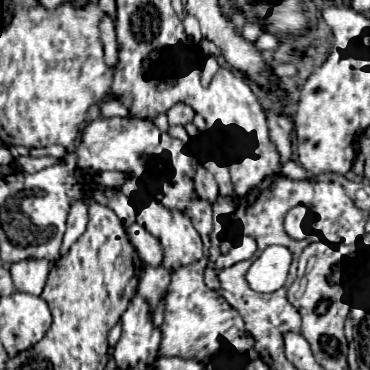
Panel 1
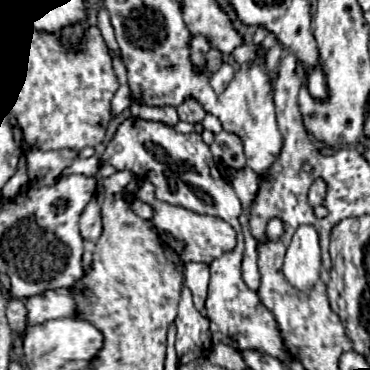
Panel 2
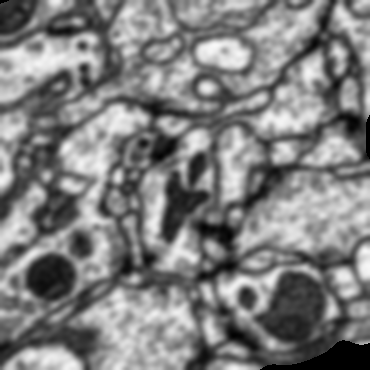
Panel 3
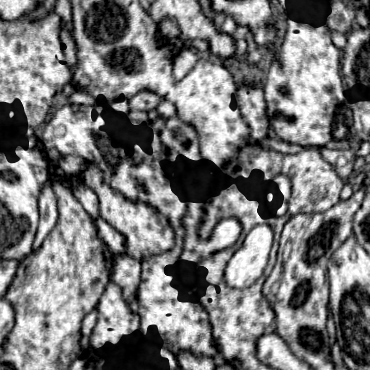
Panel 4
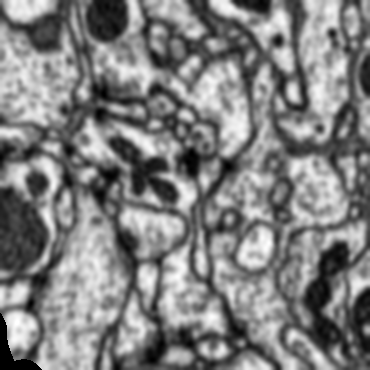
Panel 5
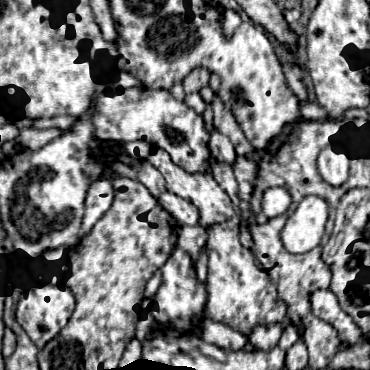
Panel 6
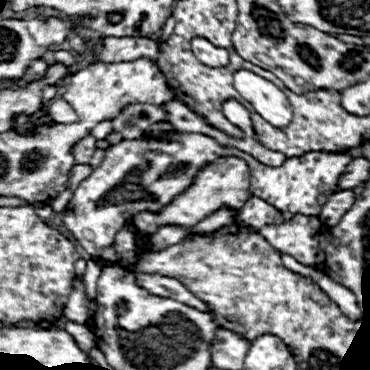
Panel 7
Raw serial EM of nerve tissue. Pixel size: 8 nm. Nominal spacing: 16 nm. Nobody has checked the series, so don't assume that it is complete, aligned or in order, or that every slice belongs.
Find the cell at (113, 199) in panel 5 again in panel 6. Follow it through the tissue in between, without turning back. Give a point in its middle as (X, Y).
(212, 202)

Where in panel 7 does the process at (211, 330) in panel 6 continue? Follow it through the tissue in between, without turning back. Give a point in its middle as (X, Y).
(340, 202)

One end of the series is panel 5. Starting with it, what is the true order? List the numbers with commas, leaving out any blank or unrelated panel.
5, 2, 3, 7, 4, 1, 6

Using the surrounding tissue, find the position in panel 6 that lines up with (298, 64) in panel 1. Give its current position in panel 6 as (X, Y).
(299, 10)

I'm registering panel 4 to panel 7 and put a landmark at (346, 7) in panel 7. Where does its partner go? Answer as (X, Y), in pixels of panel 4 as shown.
(360, 320)

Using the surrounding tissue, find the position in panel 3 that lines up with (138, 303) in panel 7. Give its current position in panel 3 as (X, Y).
(257, 285)

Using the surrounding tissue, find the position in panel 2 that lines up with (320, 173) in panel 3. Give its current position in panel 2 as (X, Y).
(174, 307)

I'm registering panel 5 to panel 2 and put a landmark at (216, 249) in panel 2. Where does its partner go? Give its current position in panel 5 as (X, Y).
(167, 244)

